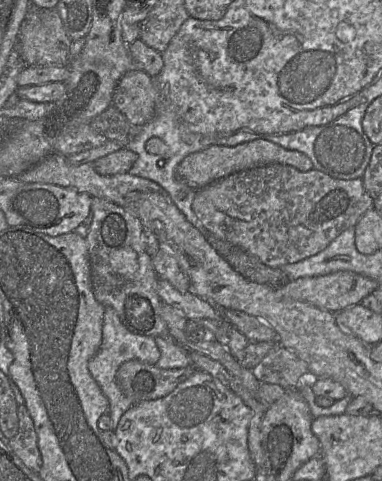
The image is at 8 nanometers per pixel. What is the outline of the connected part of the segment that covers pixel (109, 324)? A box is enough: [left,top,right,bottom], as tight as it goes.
[88,307,160,432]

